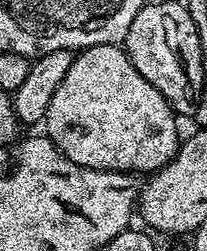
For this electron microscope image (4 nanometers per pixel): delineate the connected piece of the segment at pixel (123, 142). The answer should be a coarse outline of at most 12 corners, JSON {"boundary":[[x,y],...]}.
{"boundary":[[124,47],[74,55],[43,132],[91,170],[152,174],[179,117]]}

